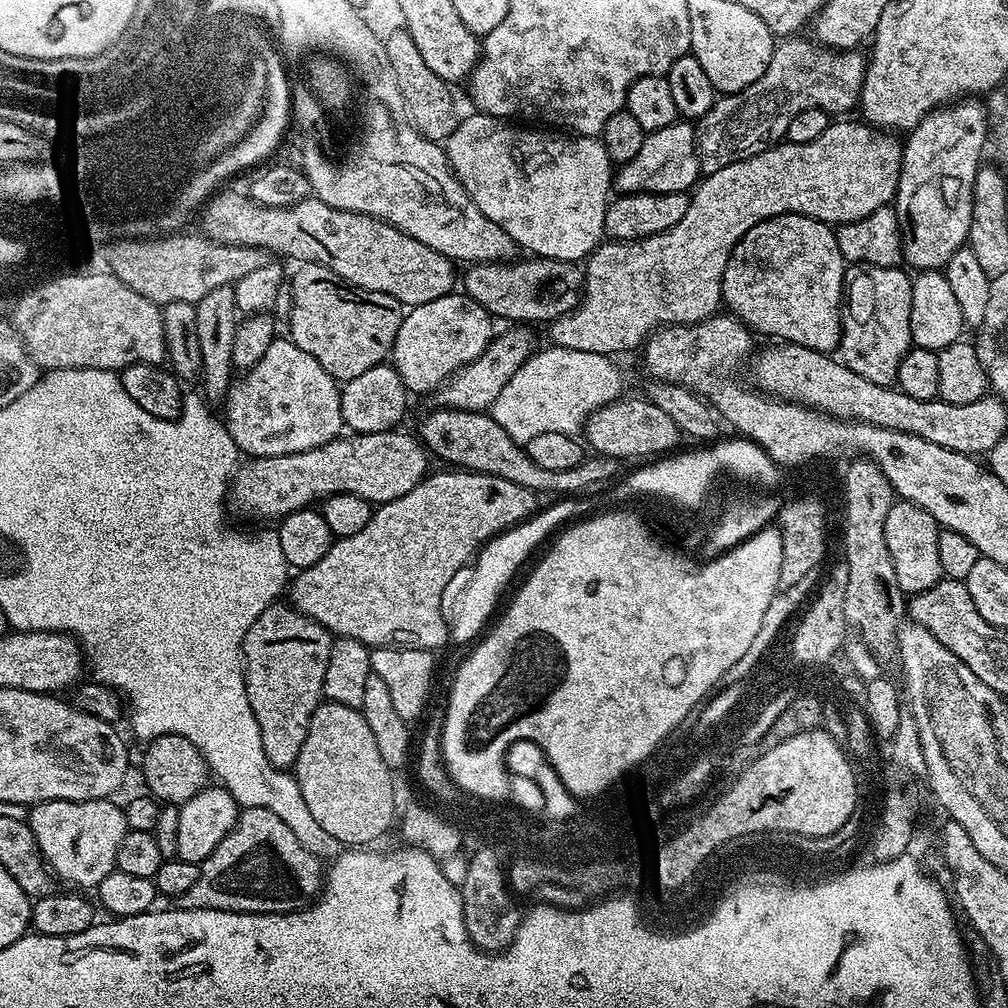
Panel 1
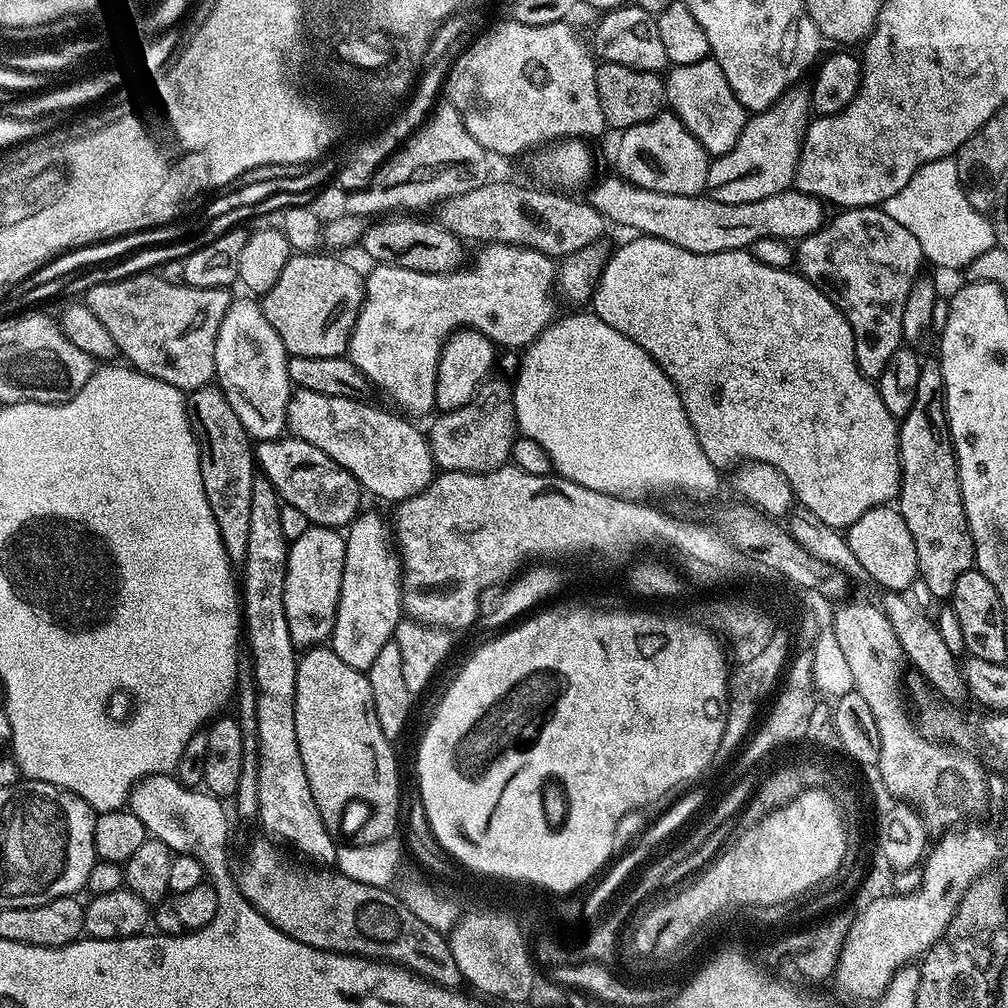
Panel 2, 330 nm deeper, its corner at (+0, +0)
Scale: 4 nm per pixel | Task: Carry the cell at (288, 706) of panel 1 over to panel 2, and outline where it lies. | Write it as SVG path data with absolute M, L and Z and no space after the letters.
M310 526L306 534L302 534L302 538L291 541L286 566L284 605L286 606L286 626L290 626L290 638L301 649L307 650L313 646L323 645L331 637L338 614L338 602L344 591L342 570L345 562L346 539L337 529Z

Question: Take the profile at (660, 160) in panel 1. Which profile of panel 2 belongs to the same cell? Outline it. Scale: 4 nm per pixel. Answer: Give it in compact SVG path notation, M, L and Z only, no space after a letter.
M711 58L669 67L664 76L664 98L667 107L702 142L712 158L734 150L734 142L738 142L738 134L742 134L750 115L730 90L722 66Z

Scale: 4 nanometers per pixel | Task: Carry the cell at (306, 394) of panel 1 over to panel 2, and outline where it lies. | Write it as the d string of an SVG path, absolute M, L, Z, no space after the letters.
M293 391L289 398L287 431L298 440L310 442L310 446L318 446L322 454L326 454L338 466L342 466L360 483L361 489L380 500L399 502L417 496L430 487L437 475L438 467L432 456L432 446L428 437L415 428L411 419L389 410L387 407L375 408L372 404L360 404L359 399L330 398L326 394Z

